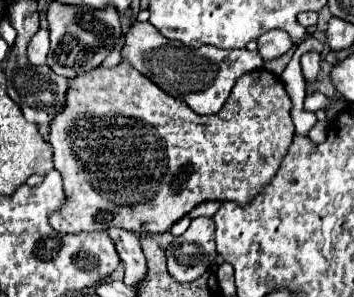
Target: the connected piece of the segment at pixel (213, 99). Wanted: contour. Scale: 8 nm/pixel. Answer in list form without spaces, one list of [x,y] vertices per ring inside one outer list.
[[[136,22],[124,40],[122,60],[126,60],[140,74],[148,76],[156,86],[160,86],[170,96],[184,100],[196,114],[208,116],[218,114],[224,106],[236,78],[246,72],[262,68],[264,60],[258,52],[250,52],[246,48],[240,50],[220,50],[216,46],[202,48],[184,48],[182,44],[172,44],[152,28],[150,22]]]

